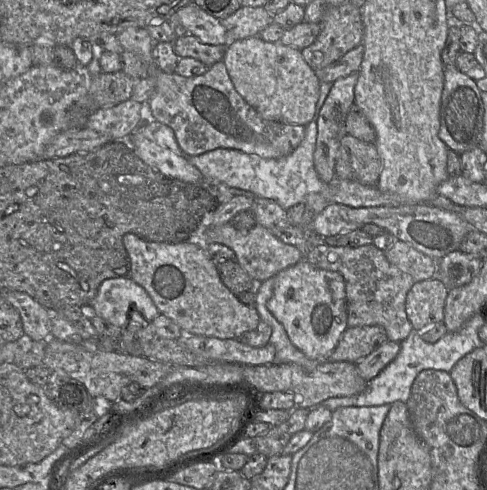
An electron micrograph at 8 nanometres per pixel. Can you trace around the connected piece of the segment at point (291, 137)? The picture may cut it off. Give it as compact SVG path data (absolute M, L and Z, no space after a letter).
M127 28L117 34L117 39L124 50L141 59L144 64L144 77L153 77L156 81L155 91L146 104L148 119L169 126L174 131L179 147L186 154L198 156L217 148L227 148L256 154L262 158L278 159L291 154L303 141L305 126L264 119L241 97L229 77L224 61L215 63L203 75L187 78L176 73L165 73L157 67L152 56L155 42L147 28Z

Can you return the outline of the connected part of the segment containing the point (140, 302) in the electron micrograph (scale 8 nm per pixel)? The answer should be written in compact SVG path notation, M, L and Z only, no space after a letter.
M129 276L117 277L104 280L93 300L85 307L87 316L98 315L121 329L128 326L131 322L135 325L140 324L141 328L152 322L160 313L148 293L143 287L138 285Z

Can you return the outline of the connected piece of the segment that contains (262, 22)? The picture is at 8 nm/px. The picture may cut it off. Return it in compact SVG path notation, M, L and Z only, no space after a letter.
M242 6L234 14L220 20L228 33L228 43L258 36L273 22L263 7Z

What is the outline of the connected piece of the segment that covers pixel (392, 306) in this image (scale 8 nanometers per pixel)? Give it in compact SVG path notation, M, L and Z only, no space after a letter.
M322 243L311 248L306 259L313 266L340 273L345 281L347 324L356 326L382 326L387 339L402 342L413 331L406 310L406 296L413 284L413 278L389 263L384 251L374 244L346 247L329 246Z

